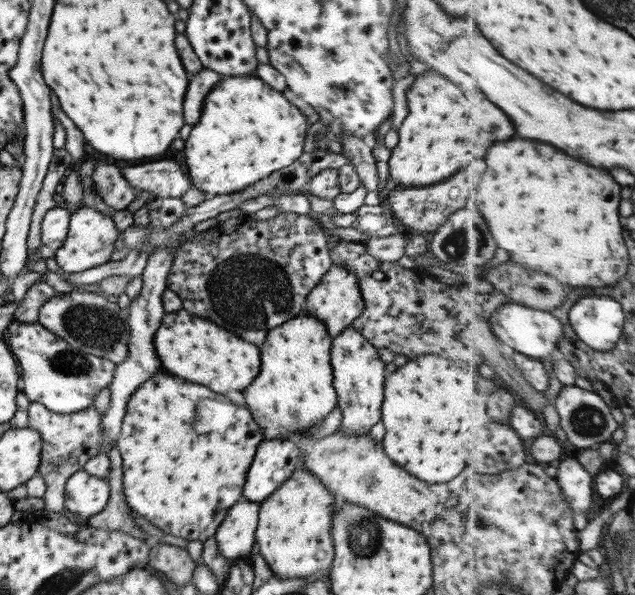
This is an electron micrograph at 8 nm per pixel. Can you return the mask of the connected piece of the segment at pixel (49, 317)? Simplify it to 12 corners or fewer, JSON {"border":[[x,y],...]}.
{"border":[[88,291],[56,293],[38,323],[116,366],[127,308]]}

